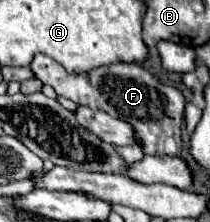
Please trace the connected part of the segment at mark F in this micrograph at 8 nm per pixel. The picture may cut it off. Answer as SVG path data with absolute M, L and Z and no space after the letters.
M38 54L30 68L34 70L34 74L38 76L38 80L42 80L42 84L48 84L56 90L58 96L64 96L80 106L88 106L94 110L102 110L118 120L126 120L132 128L134 128L134 138L136 142L142 146L142 150L154 150L148 154L168 154L168 144L172 142L174 148L180 152L180 126L182 126L182 116L184 116L184 104L186 98L182 94L182 90L174 88L174 86L166 86L162 84L156 76L152 76L150 72L146 72L146 68L138 62L116 62L116 64L108 64L108 66L98 66L86 74L68 74L56 60L52 60L46 54Z

